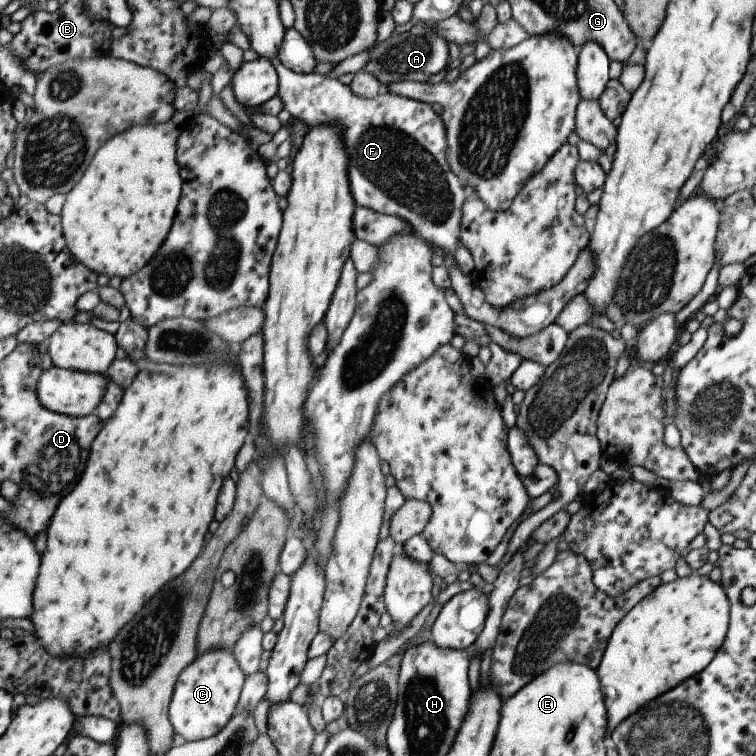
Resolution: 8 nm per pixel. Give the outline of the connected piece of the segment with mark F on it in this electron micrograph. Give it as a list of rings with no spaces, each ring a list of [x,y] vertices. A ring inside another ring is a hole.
[[[273,56],[267,58],[275,70],[278,79],[277,97],[283,109],[297,120],[301,120],[308,128],[315,126],[333,126],[341,136],[341,144],[347,154],[347,182],[353,203],[357,206],[373,210],[378,214],[401,218],[409,224],[411,232],[430,246],[437,246],[445,254],[453,257],[459,241],[461,206],[465,202],[467,191],[459,184],[457,176],[449,170],[445,160],[445,128],[439,118],[431,110],[431,106],[411,98],[390,94],[386,89],[374,98],[360,98],[350,92],[347,85],[336,78],[322,76],[317,73],[297,74],[281,65]]]

